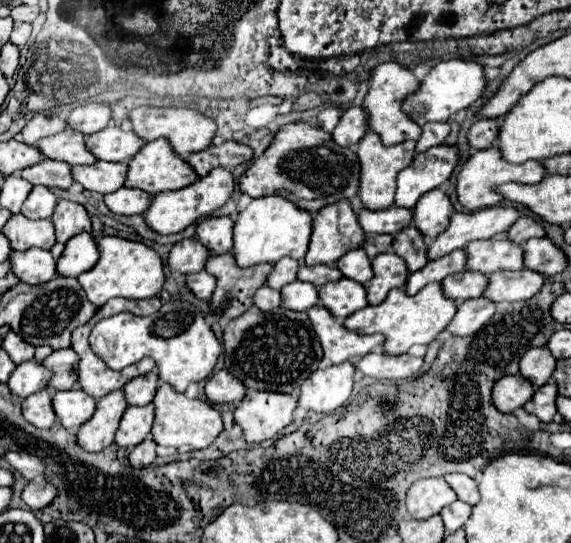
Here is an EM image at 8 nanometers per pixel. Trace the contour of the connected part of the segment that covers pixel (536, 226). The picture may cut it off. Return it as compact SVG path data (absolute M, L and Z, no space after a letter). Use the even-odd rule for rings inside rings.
M519 217L511 229L507 231L507 239L511 239L513 243L521 245L525 241L529 241L531 237L545 237L543 225L539 221L533 221L531 217Z

